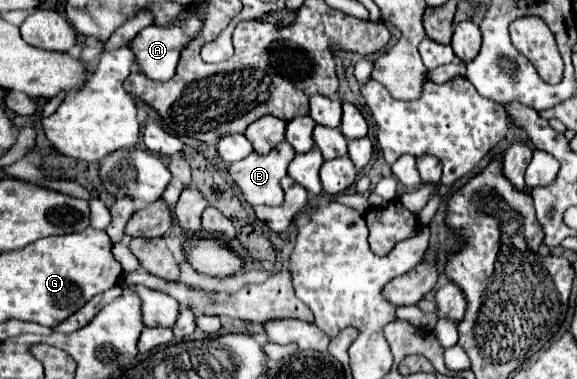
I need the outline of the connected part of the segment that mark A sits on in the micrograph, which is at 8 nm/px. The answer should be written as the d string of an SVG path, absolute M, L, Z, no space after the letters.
M190 16L186 24L180 24L176 18L168 28L148 26L140 30L128 46L136 56L140 72L150 80L164 82L174 76L184 40L190 40L198 30L200 20L196 20L196 16Z

